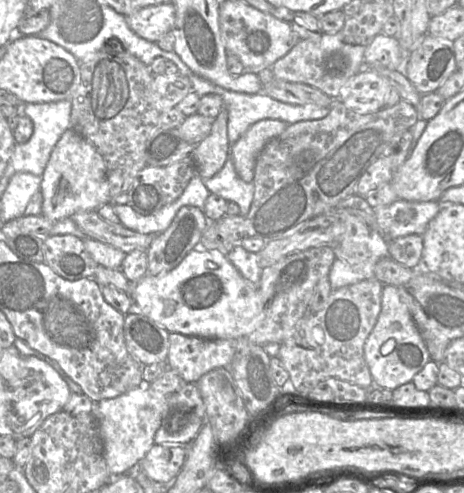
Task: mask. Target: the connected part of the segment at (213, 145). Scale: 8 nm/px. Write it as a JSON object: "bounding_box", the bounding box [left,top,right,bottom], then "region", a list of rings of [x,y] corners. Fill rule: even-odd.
{"bounding_box":[194,102,230,180],"region":[[[223,102],[223,107],[221,111],[219,112],[218,116],[213,120],[212,129],[209,135],[205,139],[203,139],[199,144],[196,145],[194,151],[194,162],[196,166],[196,172],[204,180],[210,179],[213,176],[215,176],[223,168],[225,162],[227,161],[227,158],[230,153],[227,126],[228,126],[228,111],[224,106],[224,102]]]}

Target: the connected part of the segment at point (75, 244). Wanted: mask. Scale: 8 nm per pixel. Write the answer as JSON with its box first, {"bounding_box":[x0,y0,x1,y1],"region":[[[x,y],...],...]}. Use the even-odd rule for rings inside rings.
{"bounding_box":[44,234,98,281],"region":[[[71,234],[44,238],[44,263],[70,281],[93,278],[98,267],[87,252],[83,239]]]}

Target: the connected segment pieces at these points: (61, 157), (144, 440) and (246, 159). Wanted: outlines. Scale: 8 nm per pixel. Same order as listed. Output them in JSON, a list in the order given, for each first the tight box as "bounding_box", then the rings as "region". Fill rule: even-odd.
[{"bounding_box":[41,129,111,222],"region":[[[68,129],[61,135],[41,177],[41,215],[53,222],[69,218],[77,212],[96,211],[111,203],[103,157],[88,140],[73,129]]]},{"bounding_box":[94,382,168,477],"region":[[[145,382],[144,387],[133,388],[115,398],[104,399],[95,404],[94,412],[98,418],[99,432],[104,446],[104,457],[112,477],[128,473],[144,458],[154,445],[154,435],[161,425],[166,411],[168,396],[149,388]]]},{"bounding_box":[231,119,289,182],"region":[[[263,119],[253,124],[231,147],[235,170],[245,182],[252,182],[256,159],[271,139],[279,136],[289,126],[284,121]]]}]

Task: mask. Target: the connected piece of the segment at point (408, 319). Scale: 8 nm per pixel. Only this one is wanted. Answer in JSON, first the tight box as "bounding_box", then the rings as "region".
{"bounding_box":[364,284,431,391],"region":[[[391,284],[383,286],[381,312],[364,345],[364,358],[374,385],[391,391],[411,382],[431,360],[412,314],[401,299],[399,289],[400,287]]]}

